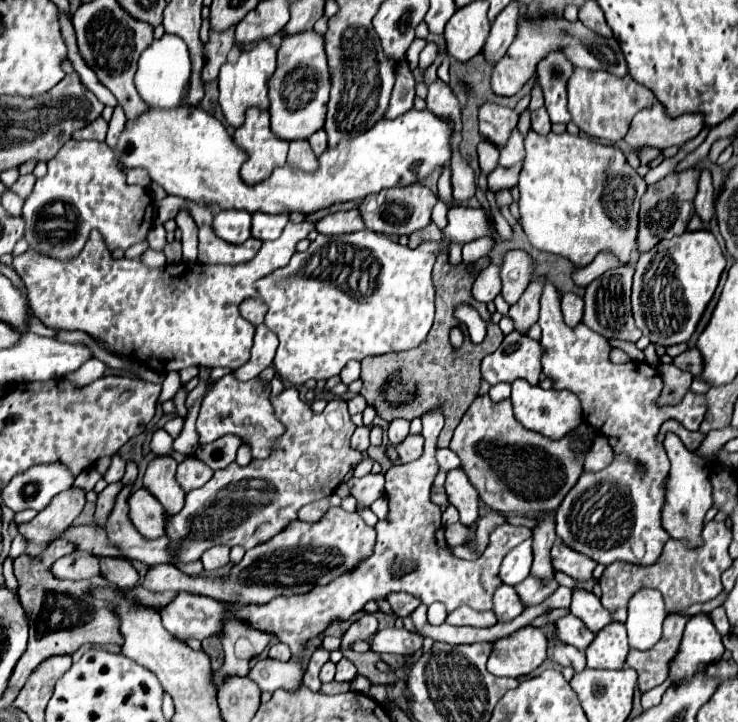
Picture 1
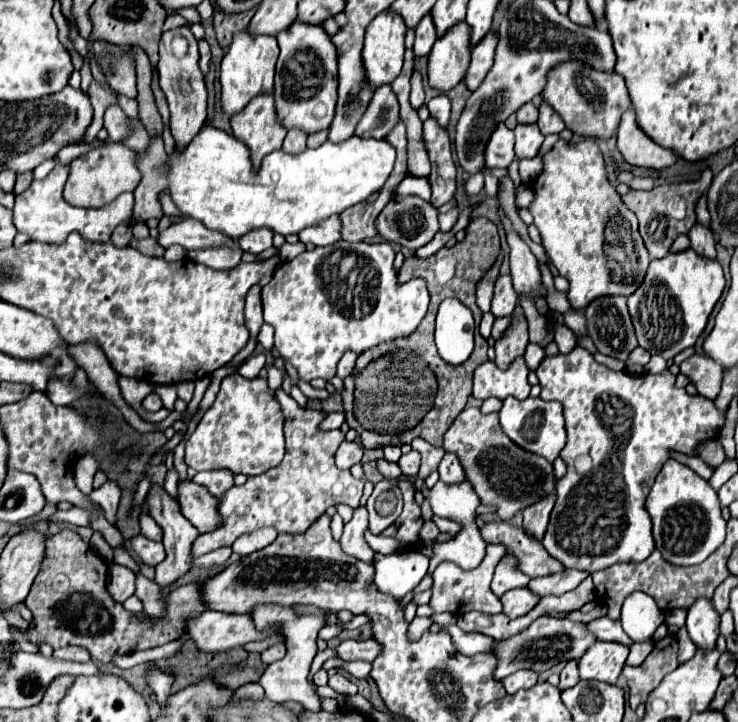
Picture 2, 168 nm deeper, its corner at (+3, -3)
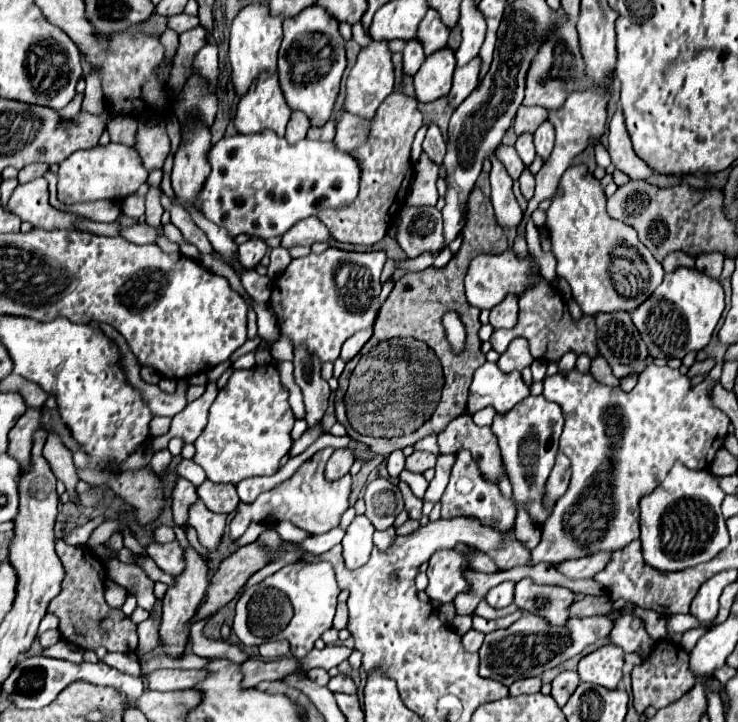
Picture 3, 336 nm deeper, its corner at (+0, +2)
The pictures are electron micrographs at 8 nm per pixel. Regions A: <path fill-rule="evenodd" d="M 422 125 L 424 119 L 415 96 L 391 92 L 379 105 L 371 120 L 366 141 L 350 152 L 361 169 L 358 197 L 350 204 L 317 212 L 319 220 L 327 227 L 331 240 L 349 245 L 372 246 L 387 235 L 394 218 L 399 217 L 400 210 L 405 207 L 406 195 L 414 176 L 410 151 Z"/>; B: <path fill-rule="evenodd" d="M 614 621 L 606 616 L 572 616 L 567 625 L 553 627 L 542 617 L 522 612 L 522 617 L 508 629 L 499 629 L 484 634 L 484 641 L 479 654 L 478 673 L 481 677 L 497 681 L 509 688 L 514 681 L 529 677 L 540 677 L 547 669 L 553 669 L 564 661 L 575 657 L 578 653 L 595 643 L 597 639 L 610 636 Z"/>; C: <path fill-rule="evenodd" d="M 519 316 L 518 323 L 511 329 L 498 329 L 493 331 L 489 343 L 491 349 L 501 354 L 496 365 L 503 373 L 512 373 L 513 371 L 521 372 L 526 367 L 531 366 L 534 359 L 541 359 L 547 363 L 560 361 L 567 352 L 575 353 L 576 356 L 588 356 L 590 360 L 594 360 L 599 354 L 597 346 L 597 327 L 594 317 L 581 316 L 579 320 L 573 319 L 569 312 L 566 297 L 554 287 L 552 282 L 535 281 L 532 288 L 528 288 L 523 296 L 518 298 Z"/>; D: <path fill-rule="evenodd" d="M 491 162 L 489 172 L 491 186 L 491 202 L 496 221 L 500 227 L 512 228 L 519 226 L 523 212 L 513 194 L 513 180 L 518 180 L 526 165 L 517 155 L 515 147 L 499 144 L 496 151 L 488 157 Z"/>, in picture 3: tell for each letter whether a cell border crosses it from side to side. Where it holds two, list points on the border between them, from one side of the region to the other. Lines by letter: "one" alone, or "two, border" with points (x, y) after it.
A: one
B: one
C: two, border (501, 354), (514, 339), (522, 337), (527, 342), (527, 347), (533, 359)
D: two, border (496, 151), (495, 155), (512, 180)

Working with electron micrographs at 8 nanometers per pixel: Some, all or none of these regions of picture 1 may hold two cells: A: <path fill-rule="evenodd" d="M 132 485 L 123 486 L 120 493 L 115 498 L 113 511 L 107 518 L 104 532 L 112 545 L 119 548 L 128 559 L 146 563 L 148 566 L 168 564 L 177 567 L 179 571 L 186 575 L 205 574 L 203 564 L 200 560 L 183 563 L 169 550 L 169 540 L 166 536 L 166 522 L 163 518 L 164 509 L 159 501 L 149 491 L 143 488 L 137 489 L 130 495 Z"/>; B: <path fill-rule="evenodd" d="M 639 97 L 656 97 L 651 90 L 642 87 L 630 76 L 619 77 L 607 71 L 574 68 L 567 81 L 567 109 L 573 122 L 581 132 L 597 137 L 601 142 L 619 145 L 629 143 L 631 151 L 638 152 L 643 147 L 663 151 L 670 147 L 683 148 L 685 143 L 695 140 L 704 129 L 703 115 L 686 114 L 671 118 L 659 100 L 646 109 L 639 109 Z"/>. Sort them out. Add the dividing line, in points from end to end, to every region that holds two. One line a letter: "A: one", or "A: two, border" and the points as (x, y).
A: two, border (130, 495), (127, 498), (128, 514), (135, 528), (147, 538), (152, 539), (165, 536)
B: two, border (642, 110), (631, 119), (624, 141)

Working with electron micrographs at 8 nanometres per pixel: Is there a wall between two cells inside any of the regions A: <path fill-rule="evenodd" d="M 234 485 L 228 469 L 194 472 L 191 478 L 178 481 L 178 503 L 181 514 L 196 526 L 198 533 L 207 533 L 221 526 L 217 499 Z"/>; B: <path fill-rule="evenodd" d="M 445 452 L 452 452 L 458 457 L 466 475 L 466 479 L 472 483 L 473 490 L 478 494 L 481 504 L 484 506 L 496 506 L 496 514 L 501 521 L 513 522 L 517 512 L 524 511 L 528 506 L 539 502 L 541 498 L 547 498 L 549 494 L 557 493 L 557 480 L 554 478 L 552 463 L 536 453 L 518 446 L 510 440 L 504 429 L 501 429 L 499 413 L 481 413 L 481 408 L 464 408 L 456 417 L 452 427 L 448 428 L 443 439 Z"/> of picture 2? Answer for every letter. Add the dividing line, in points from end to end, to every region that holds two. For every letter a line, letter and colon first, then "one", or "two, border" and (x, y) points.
A: two, border (190, 478), (203, 485), (216, 499)
B: one

